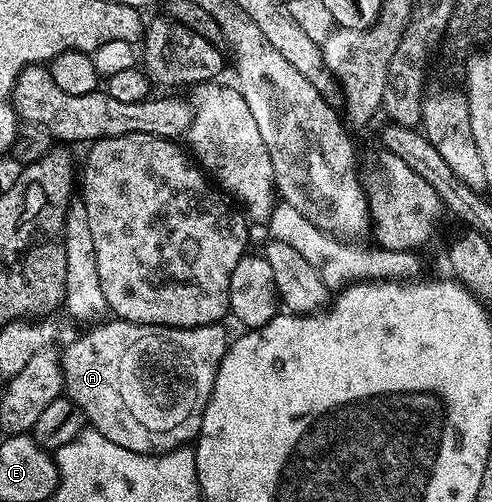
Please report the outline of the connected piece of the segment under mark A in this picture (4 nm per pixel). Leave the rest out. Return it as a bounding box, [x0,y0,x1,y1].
[60,318,230,456]

